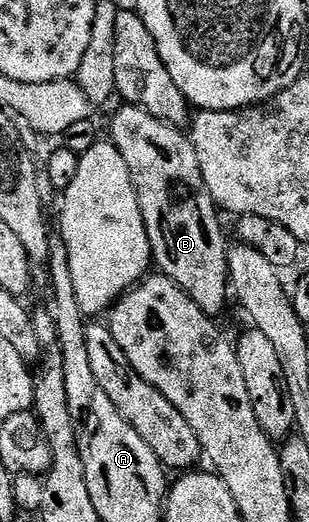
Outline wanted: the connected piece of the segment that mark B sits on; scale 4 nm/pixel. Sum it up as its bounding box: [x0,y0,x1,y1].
[110,103,230,318]

